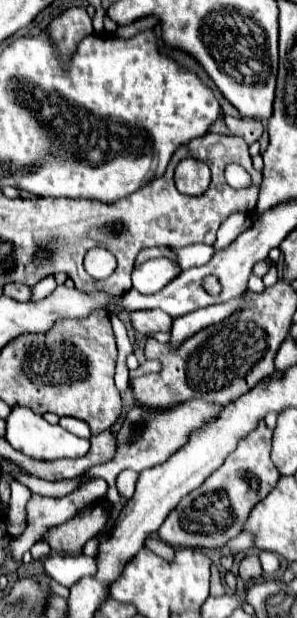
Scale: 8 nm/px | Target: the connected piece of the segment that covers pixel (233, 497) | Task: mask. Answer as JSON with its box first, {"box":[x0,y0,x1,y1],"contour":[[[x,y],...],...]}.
{"box":[159,424,281,548],"contour":[[[261,424],[253,434],[249,434],[249,438],[243,438],[237,444],[237,450],[229,454],[229,458],[197,490],[193,490],[179,502],[179,506],[159,528],[161,540],[169,542],[171,546],[221,548],[227,540],[235,538],[241,532],[249,510],[259,500],[263,500],[281,478],[277,468],[273,468],[269,454],[271,430]]]}

